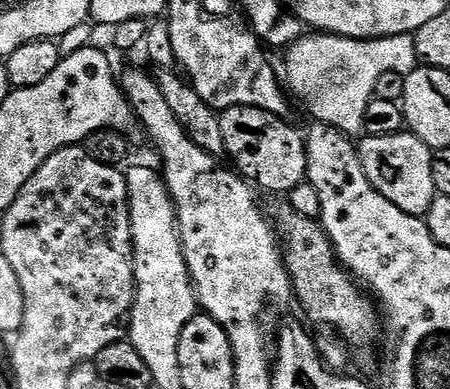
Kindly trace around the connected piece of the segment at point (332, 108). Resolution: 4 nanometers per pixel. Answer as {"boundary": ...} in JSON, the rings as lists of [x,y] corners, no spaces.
{"boundary":[[[304,34],[286,49],[285,56],[285,80],[289,88],[291,83],[292,90],[303,99],[318,123],[327,124],[348,138],[363,132],[365,110],[374,97],[381,74],[396,72],[405,77],[417,66],[414,35],[354,40],[334,34]]]}

